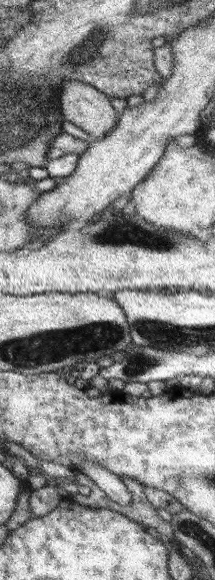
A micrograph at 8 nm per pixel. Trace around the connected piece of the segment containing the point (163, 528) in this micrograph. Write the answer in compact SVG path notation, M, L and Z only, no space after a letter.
M120 477L120 479L123 481L126 491L131 495L131 502L125 505L124 509L112 509L112 511L117 511L124 517L136 521L136 523L152 527L159 534L167 537L170 543L172 543L172 547L180 551L179 545L174 542L170 524L156 514L156 509L148 503L143 494L143 487L133 479L127 479L127 477Z

